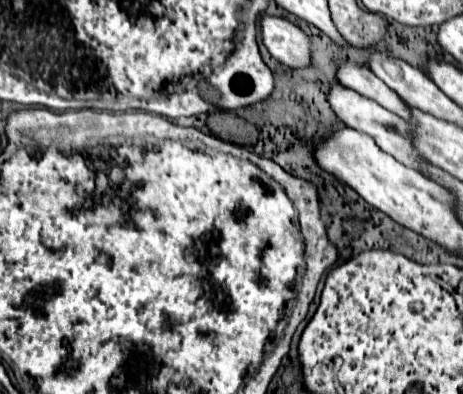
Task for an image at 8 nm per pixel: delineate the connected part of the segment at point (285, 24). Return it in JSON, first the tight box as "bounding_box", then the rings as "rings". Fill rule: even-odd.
{"bounding_box":[262,16,312,68],"rings":[[[262,16],[262,36],[270,54],[288,68],[308,68],[312,46],[308,34],[286,18]]]}

